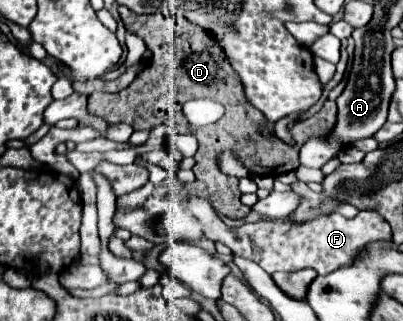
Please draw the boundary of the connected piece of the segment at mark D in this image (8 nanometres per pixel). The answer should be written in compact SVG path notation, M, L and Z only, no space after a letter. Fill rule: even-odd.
M187 20L179 22L175 36L177 36L177 40L175 40L175 56L177 56L179 68L177 68L177 82L173 84L173 92L167 96L167 100L169 100L167 114L173 118L173 122L187 124L187 120L185 120L185 116L181 112L181 106L187 100L195 100L195 98L217 100L227 110L225 116L217 124L203 126L203 128L199 128L195 132L195 138L199 140L199 150L193 156L197 160L197 164L193 166L195 182L187 184L187 190L193 196L207 198L213 204L213 208L217 210L217 214L221 214L221 216L245 218L249 214L249 208L245 208L239 198L229 198L229 194L231 196L239 194L239 188L237 188L239 180L237 178L229 178L229 176L225 176L219 170L217 156L223 150L233 150L233 152L237 152L241 162L245 162L245 166L253 174L259 174L259 176L281 176L281 174L287 174L287 172L295 172L299 168L299 148L311 136L325 136L335 126L337 106L335 106L333 100L327 100L323 104L323 108L315 116L303 118L303 120L298 120L292 125L290 131L293 134L293 139L295 143L301 144L295 144L295 146L273 144L269 136L259 136L259 126L265 124L265 116L257 108L253 108L249 104L249 100L245 98L243 84L241 84L237 72L231 68L221 44L217 42L217 38L211 32L191 24Z

